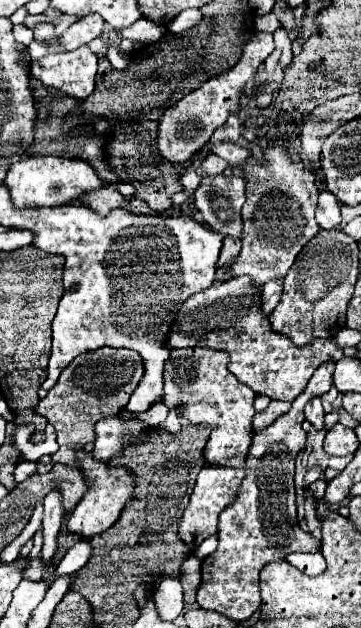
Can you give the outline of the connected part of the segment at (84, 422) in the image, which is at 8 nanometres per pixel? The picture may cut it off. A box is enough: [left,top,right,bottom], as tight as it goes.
[34,347,142,445]

